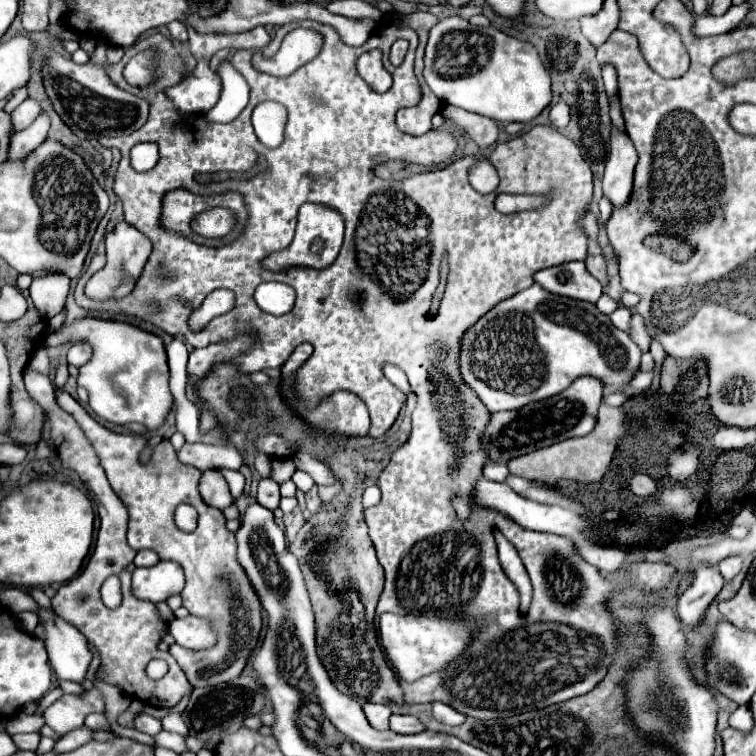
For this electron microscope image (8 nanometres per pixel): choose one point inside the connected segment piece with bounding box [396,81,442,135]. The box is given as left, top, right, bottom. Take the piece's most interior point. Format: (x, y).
(415, 121)

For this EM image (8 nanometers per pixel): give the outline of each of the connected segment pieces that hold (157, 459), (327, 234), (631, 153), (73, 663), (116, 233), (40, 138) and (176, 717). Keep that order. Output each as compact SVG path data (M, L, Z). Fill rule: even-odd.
M64 391L56 393L56 403L80 423L82 431L100 457L100 463L108 475L114 493L128 507L128 545L136 551L154 549L162 559L180 563L186 575L186 587L182 589L184 607L192 615L206 617L216 623L216 627L220 627L220 643L216 643L216 647L208 651L188 651L178 644L169 647L172 657L186 673L186 679L192 687L210 687L236 679L246 667L246 661L258 643L258 635L262 629L262 609L242 567L236 563L236 537L232 531L226 529L226 519L222 511L206 505L200 497L198 481L202 477L202 471L180 463L168 439L156 445L150 463L140 465L138 455L148 445L146 437L118 435L108 431L98 421L94 421L76 399L72 399ZM180 503L190 503L200 515L198 527L192 533L180 531L174 523L174 509Z
M304 205L304 207L300 207L298 229L296 229L296 237L294 237L292 245L280 253L270 255L264 261L264 265L272 271L284 269L290 265L306 265L312 269L324 269L336 259L340 245L342 245L342 235L344 235L344 219L340 219L340 215L336 215L336 211L328 211L328 207Z
M614 125L610 131L610 145L612 151L606 161L606 171L602 179L604 195L612 201L614 207L622 207L632 193L632 175L638 155L626 131L616 129Z
M40 609L38 617L44 621L48 659L56 677L62 681L82 683L92 661L86 637L52 611Z
M126 221L118 223L116 229L112 233L106 235L106 267L100 269L86 285L86 295L94 301L110 301L110 299L122 299L126 295L132 293L136 281L140 279L140 273L142 273L142 267L150 255L150 249L152 249L152 243L148 243L148 239L132 229Z
M42 113L28 129L14 133L10 137L10 149L8 149L8 161L22 161L28 153L32 153L36 147L40 147L48 133L48 117Z
M173 712L166 715L162 720L162 727L164 730L180 733L182 736L188 736L188 725L186 725L185 721L182 718L181 713Z

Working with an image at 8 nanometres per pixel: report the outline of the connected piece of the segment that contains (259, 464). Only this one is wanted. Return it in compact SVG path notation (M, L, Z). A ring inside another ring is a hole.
M258 453L256 459L254 459L254 467L256 467L258 473L262 471L262 473L268 473L268 477L270 477L270 473L272 473L272 459L266 457L264 453Z

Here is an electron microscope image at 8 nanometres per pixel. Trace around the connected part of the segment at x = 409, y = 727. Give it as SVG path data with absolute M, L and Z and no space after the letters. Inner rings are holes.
M392 715L390 717L390 729L396 733L402 733L402 735L410 735L410 733L424 731L424 725L414 715Z

